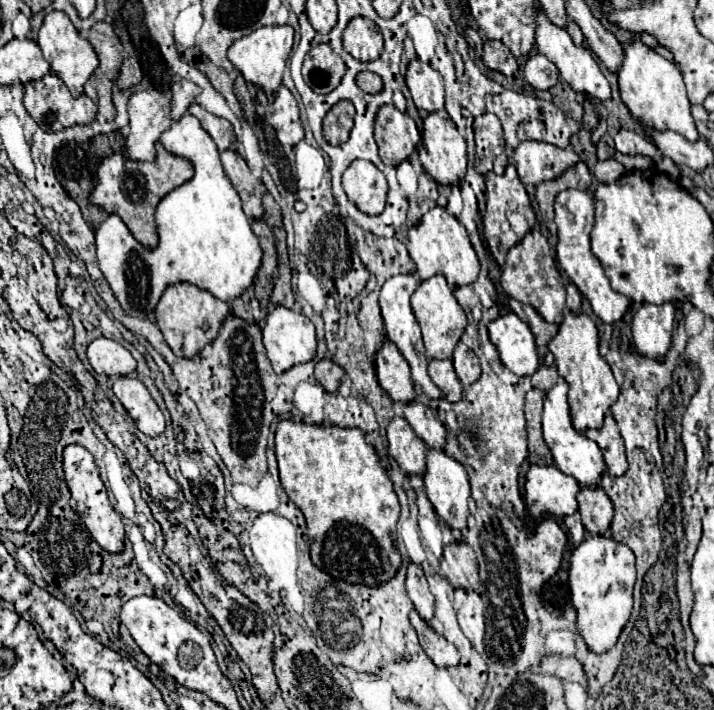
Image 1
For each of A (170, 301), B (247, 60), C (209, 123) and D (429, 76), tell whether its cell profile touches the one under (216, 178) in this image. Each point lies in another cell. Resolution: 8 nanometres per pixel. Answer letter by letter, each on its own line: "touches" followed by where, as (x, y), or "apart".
A: touches (193, 285)
B: apart
C: touches (204, 129)
D: apart

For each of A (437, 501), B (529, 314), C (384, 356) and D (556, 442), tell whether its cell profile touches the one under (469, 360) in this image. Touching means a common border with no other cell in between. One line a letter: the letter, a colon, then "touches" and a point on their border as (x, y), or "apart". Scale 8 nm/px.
A: apart
B: apart
C: apart
D: apart

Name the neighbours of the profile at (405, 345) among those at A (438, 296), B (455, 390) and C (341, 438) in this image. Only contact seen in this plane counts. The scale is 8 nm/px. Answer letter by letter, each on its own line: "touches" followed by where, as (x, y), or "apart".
A: touches (417, 322)
B: touches (433, 381)
C: apart

